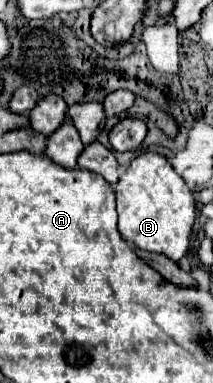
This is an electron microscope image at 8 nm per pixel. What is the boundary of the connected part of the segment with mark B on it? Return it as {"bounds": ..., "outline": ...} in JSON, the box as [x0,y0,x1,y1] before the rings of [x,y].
{"bounds":[116,152,196,262],"outline":[[[142,152],[130,162],[116,186],[116,210],[118,232],[134,248],[164,254],[174,262],[186,256],[192,222],[196,218],[196,200],[164,156]]]}

